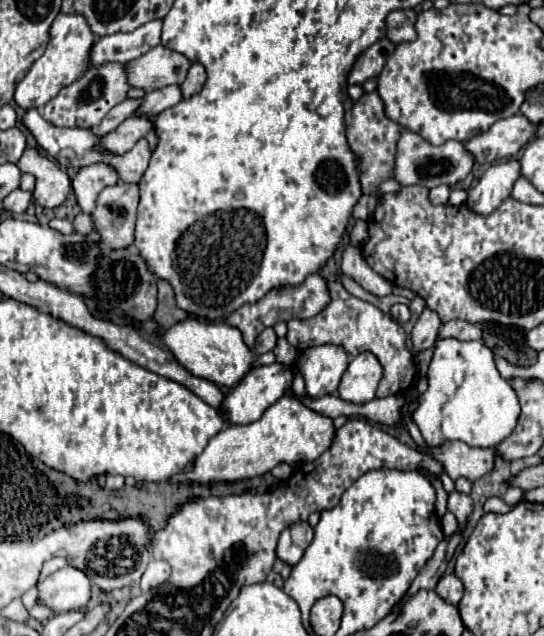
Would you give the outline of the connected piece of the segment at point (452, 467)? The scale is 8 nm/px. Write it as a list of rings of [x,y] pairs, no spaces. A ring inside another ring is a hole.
[[[445,441],[445,445],[423,445],[417,451],[431,455],[437,459],[447,475],[455,481],[459,477],[467,477],[469,481],[477,481],[493,469],[495,453],[493,449],[475,449],[461,441]]]

